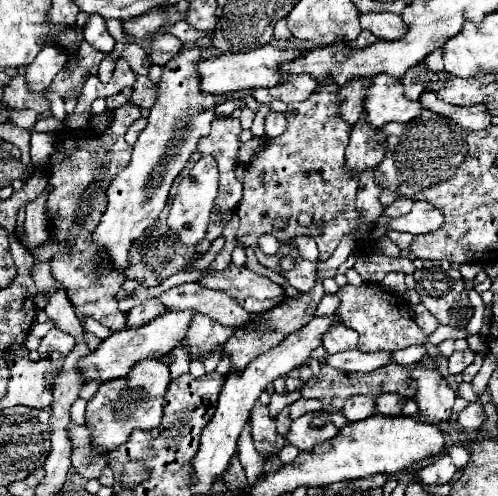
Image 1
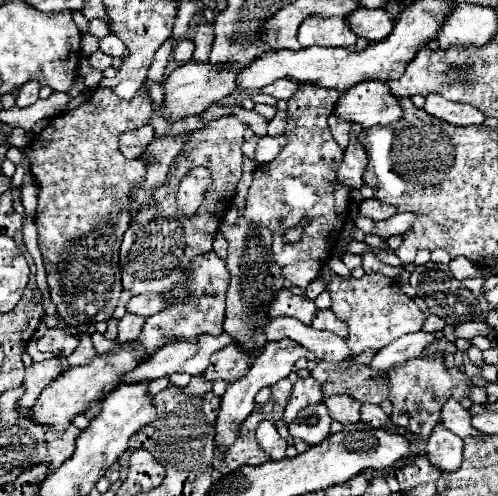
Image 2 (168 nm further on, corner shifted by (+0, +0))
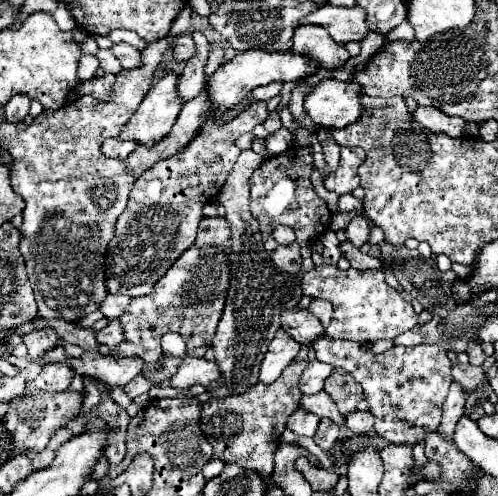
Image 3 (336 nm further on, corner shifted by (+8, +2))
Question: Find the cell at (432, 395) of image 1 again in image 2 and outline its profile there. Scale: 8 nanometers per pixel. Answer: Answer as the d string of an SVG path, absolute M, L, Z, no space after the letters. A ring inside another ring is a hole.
M450 399L446 405L444 405L444 411L442 411L442 423L452 431L456 433L458 437L466 439L466 437L472 437L472 435L482 435L480 431L476 431L470 423L472 415L454 399Z

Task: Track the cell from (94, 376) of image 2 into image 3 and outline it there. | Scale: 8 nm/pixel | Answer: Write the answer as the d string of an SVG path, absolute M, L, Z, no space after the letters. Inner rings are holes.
M30 389L30 393L22 393L20 397L16 397L14 401L8 403L8 411L2 419L2 425L6 427L6 431L12 435L12 451L14 453L22 453L26 449L34 449L34 451L42 451L50 437L60 429L66 427L66 423L74 417L80 415L82 409L82 401L84 401L84 393L76 393L72 389L66 389L64 393L54 393L52 397L44 397L44 391L36 391Z

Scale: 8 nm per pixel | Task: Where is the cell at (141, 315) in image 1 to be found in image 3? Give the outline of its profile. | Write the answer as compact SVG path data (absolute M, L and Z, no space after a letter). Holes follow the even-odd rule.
M110 319L108 325L102 331L96 333L96 339L98 339L98 343L104 343L110 349L114 349L122 341L122 337L124 337L122 331L124 331L124 327L120 325L120 321L118 319Z

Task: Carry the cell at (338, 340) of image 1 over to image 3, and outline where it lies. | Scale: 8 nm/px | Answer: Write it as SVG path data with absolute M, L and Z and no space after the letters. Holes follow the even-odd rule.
M314 299L314 301L310 303L308 311L310 311L312 315L316 315L324 327L326 327L326 325L330 323L330 319L332 319L332 305L330 305L328 301L322 301L322 299Z

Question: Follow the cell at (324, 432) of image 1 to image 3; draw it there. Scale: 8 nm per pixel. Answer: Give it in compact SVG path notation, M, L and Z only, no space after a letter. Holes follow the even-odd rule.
M296 409L290 417L288 417L288 423L286 427L300 435L300 437L314 437L316 429L318 429L318 423L320 423L320 417L316 417L314 413L308 413L306 409Z

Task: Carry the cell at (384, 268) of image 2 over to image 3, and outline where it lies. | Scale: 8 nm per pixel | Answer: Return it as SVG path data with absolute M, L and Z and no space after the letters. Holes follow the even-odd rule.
M342 243L340 245L344 257L350 261L352 267L356 269L382 269L382 261L380 259L374 259L374 257L368 257L366 253L362 253L358 247L354 247L352 243Z

